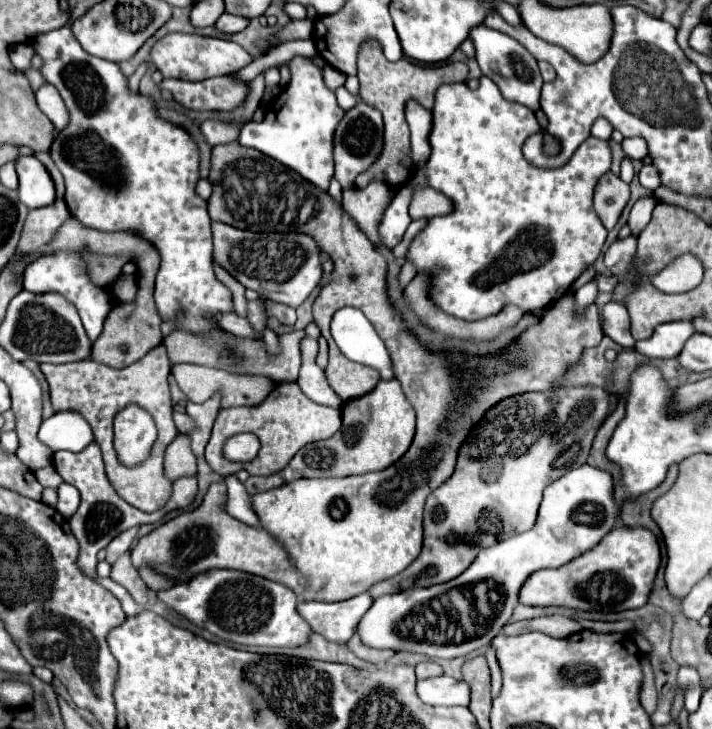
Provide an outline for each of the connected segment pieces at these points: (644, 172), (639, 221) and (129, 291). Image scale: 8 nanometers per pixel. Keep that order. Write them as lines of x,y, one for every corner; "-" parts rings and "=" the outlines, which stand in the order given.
643,165
641,171
639,171
639,181
643,187
654,191
661,185
661,179
659,179
659,173
653,165
=
641,197
641,199
633,205
631,215
629,215
629,227
631,227
631,233
633,233
633,235
639,235
639,233
647,227
655,203
657,203
655,197
=
121,275
113,283
111,291
119,301
133,301
137,295
137,279
133,275

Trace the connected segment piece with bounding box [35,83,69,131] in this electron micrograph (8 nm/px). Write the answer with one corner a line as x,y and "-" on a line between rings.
43,83
35,95
37,95
39,109
51,119
51,123
55,125
55,129
59,131
59,129
67,127
69,115
67,115
65,103
63,103
63,99
59,97
57,89
55,89
51,83

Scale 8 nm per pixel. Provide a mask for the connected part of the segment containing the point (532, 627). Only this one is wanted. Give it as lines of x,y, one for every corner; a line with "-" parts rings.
547,615
547,617
535,617
527,621
515,621
505,625
505,635
517,635
525,631
541,631
551,637
569,637
579,631
579,625
575,625
573,619
561,617
561,615

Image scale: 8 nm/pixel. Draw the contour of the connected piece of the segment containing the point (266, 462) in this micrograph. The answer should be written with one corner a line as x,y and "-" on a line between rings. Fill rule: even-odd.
278,383
263,403
259,403
255,407
223,409
217,415
211,439
205,447
205,459
211,465
211,469
219,471
221,475
231,475
231,473
237,473
239,469
245,469
251,475
271,475
271,473
281,471
289,463
289,459
295,455
295,449
301,449
311,441
321,441
325,437
331,437
339,427
341,427
341,411
339,409
325,407
325,405
319,405
319,403
307,399
297,383
-
239,433
253,433
253,435
257,435
257,439
261,443
257,457
249,463
229,461
223,455
225,441

